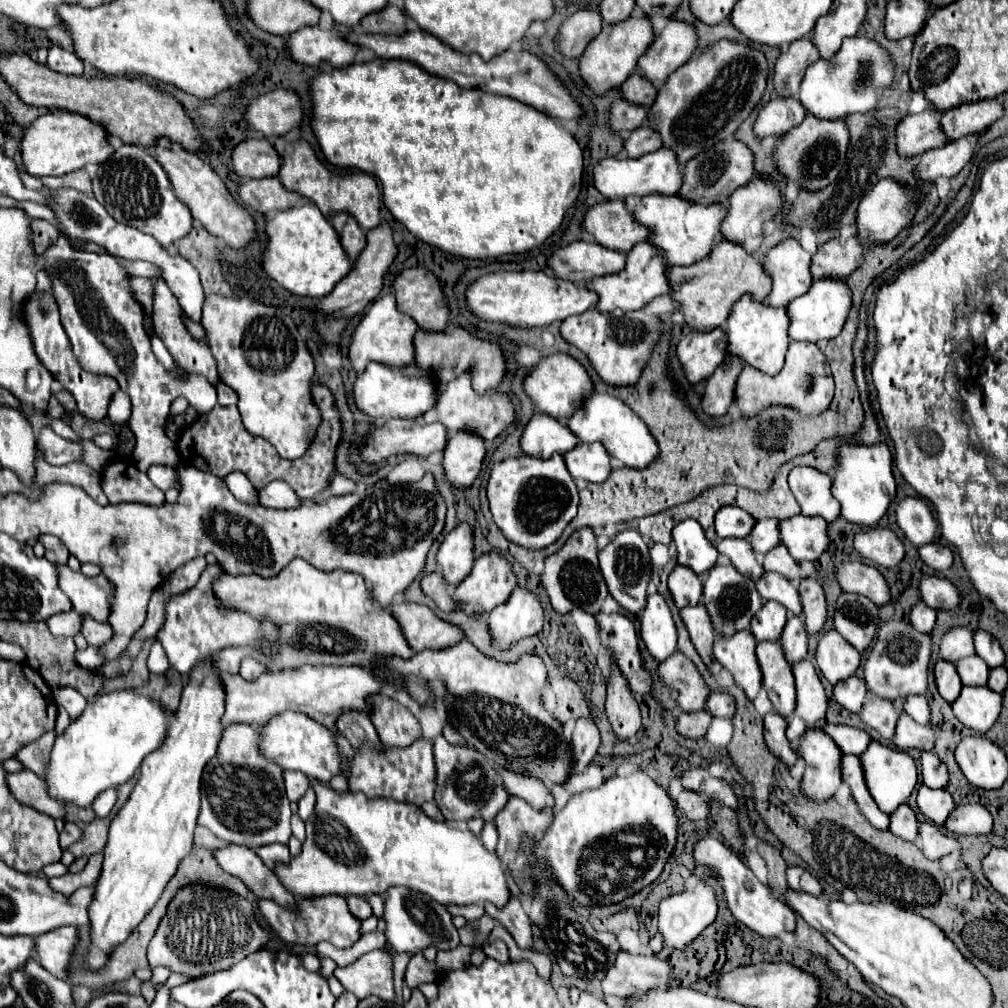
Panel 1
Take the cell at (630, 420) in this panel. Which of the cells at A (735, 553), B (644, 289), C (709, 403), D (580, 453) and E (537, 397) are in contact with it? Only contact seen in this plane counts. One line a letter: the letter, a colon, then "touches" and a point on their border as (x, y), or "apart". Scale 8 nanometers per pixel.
A: apart
B: apart
C: apart
D: touches (601, 446)
E: touches (577, 406)

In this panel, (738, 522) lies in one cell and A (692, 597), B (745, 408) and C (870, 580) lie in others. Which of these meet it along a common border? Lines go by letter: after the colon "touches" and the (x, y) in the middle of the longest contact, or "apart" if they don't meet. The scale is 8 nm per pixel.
A: apart
B: apart
C: apart

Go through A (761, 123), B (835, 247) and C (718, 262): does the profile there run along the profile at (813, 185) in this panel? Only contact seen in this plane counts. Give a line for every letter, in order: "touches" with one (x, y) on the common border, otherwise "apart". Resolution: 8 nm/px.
A: touches (795, 125)
B: apart
C: apart

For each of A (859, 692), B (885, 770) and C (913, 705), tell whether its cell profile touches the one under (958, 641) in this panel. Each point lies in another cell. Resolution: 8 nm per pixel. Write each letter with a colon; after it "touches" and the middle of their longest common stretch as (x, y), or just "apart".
A: apart
B: apart
C: apart

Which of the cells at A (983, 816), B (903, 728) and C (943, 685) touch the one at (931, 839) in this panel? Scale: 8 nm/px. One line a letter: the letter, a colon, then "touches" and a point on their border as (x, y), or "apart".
A: touches (946, 830)
B: apart
C: apart

